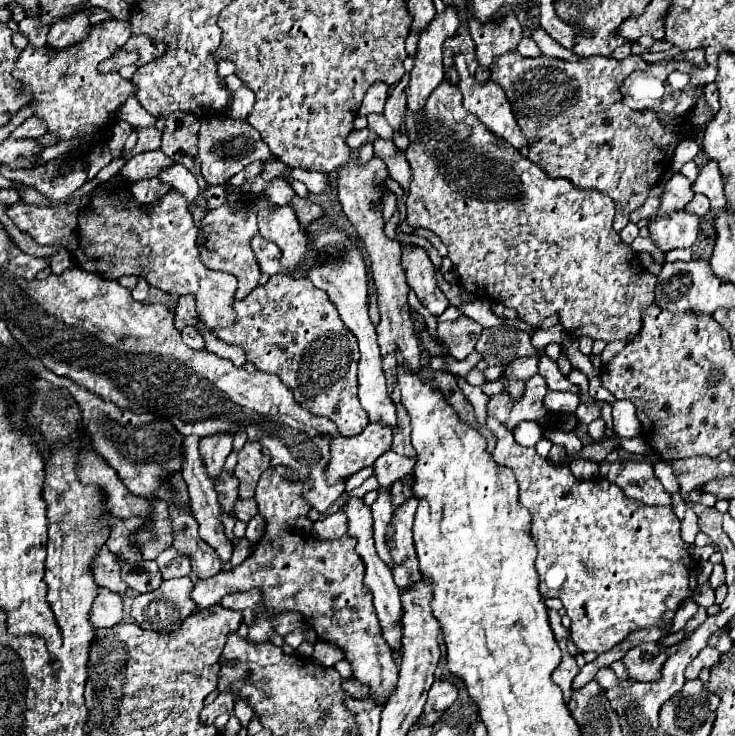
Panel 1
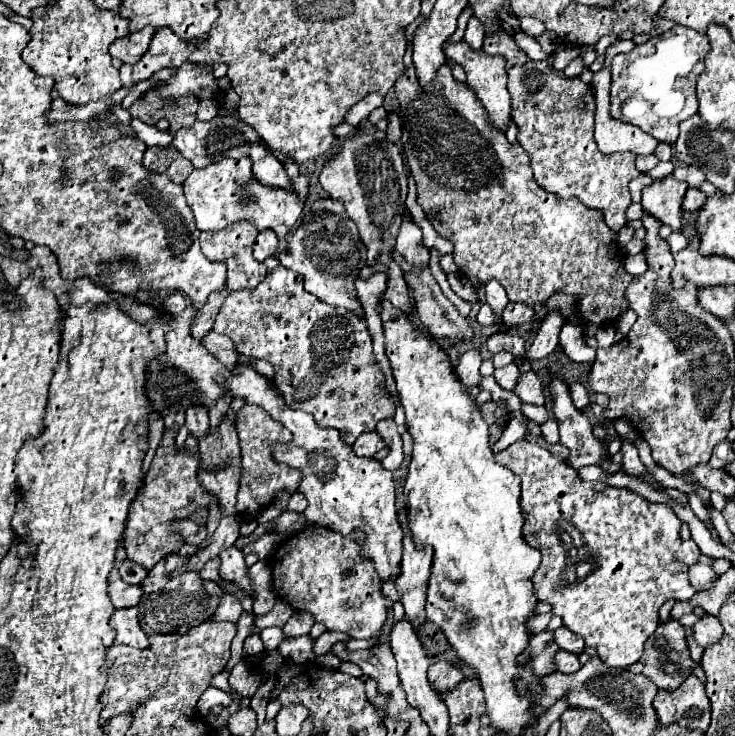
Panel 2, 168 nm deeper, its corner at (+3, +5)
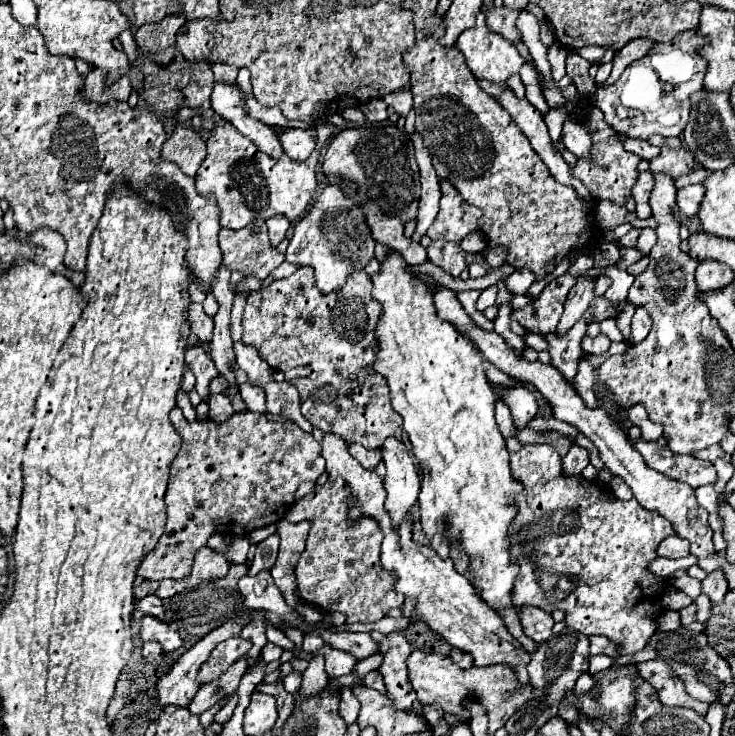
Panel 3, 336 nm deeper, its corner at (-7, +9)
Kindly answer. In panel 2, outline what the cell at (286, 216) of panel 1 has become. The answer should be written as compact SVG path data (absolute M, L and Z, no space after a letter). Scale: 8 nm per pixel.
M248 156L240 160L220 160L218 164L208 164L206 168L194 168L192 174L186 178L184 196L188 206L194 212L198 230L214 232L238 220L252 222L258 230L274 230L278 238L286 238L294 224L298 222L306 192L308 192L308 178L304 174L292 178L294 192L284 192L282 188L266 188L252 180L252 170L248 164Z

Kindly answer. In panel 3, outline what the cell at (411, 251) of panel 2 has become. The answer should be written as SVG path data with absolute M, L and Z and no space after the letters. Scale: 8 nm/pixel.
M412 132L412 144L414 144L414 154L416 154L416 162L420 168L420 182L422 182L422 196L420 196L420 210L418 210L418 226L416 232L412 236L412 240L420 240L428 226L434 222L436 214L438 214L438 204L440 204L440 182L436 176L436 170L432 166L430 154L426 150L426 146L422 144L422 136L418 132Z

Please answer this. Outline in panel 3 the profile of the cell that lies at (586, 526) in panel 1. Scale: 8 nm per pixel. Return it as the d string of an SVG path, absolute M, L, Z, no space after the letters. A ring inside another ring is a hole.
M524 444L520 452L510 454L510 468L514 480L524 484L524 490L512 498L518 514L510 524L510 562L520 566L512 588L512 606L536 606L544 612L560 608L566 612L568 628L586 636L606 636L624 646L624 654L642 650L664 612L660 602L662 578L648 572L646 566L656 558L658 544L674 534L672 524L658 512L642 508L636 498L622 502L606 494L598 488L602 486L598 480L564 476L562 458L548 444ZM520 534L540 534L540 538L520 544Z

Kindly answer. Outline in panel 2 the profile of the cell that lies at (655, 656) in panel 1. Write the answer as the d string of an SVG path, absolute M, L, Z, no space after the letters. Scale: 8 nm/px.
M676 620L662 622L646 640L640 662L644 664L642 674L658 688L678 688L696 666L696 662L690 658L690 652L686 650L684 626Z

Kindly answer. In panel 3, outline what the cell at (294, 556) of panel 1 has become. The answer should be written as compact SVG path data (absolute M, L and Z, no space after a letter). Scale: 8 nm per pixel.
M342 478L328 480L316 486L302 500L298 500L286 514L288 522L310 522L310 536L306 540L306 550L296 564L298 592L304 602L320 606L324 612L346 614L346 624L354 622L376 622L386 616L388 610L400 608L404 596L394 590L396 574L384 570L380 564L380 544L382 530L374 518L364 516L350 526L350 504L352 494Z

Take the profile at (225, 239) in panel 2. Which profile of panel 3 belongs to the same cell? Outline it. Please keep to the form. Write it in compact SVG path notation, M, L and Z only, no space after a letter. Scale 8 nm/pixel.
M254 220L242 230L222 228L220 250L226 268L240 270L244 276L266 278L284 262L284 254L270 246L264 220Z

